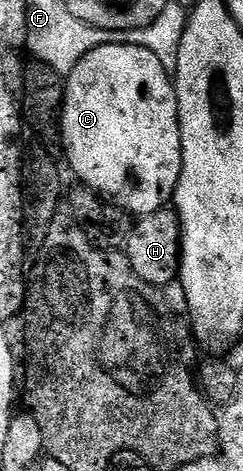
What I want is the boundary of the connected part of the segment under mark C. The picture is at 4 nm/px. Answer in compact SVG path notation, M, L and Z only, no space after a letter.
M103 45L79 60L73 71L64 80L63 86L65 97L61 104L61 136L67 138L70 146L70 158L73 158L73 165L77 171L80 171L82 181L88 190L96 191L102 197L108 197L116 206L129 212L133 217L150 215L159 209L170 206L174 202L183 169L183 145L181 144L181 126L177 108L177 88L171 74L167 69L163 69L163 65L159 63L155 54L151 53L150 49L139 45Z

